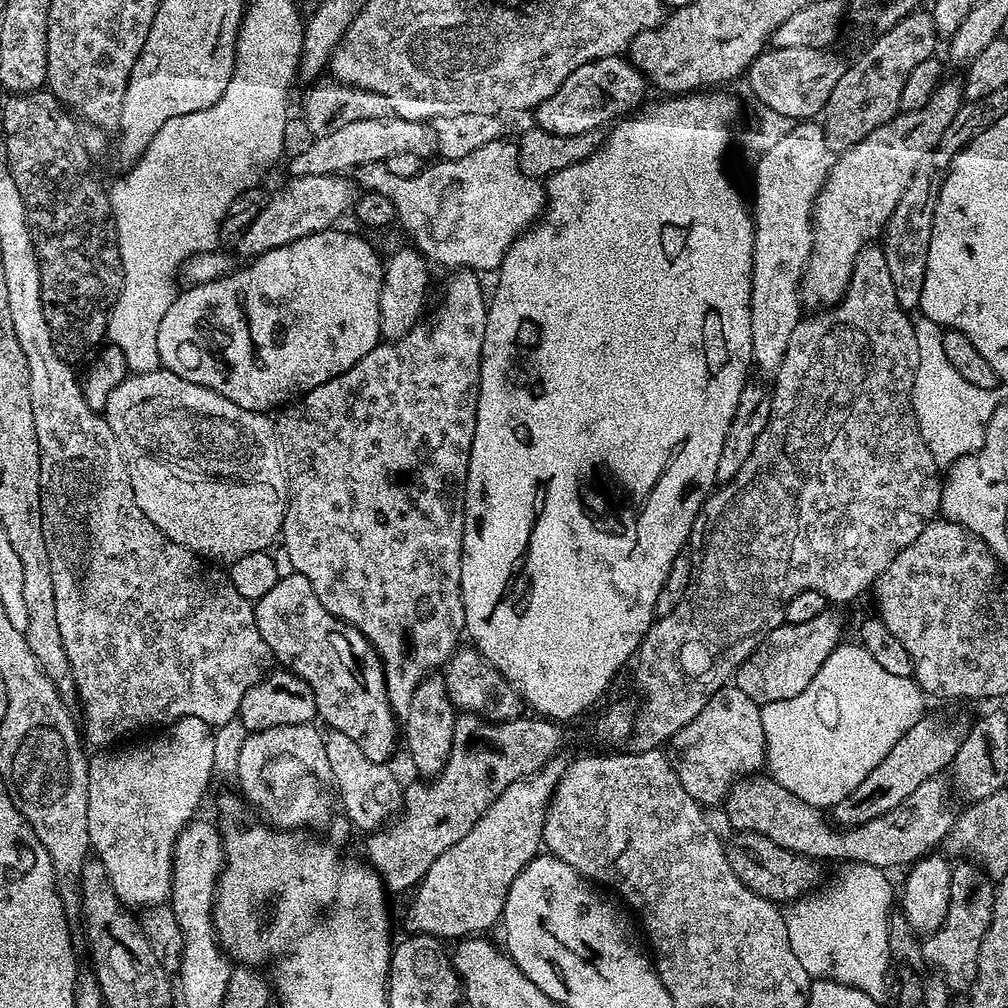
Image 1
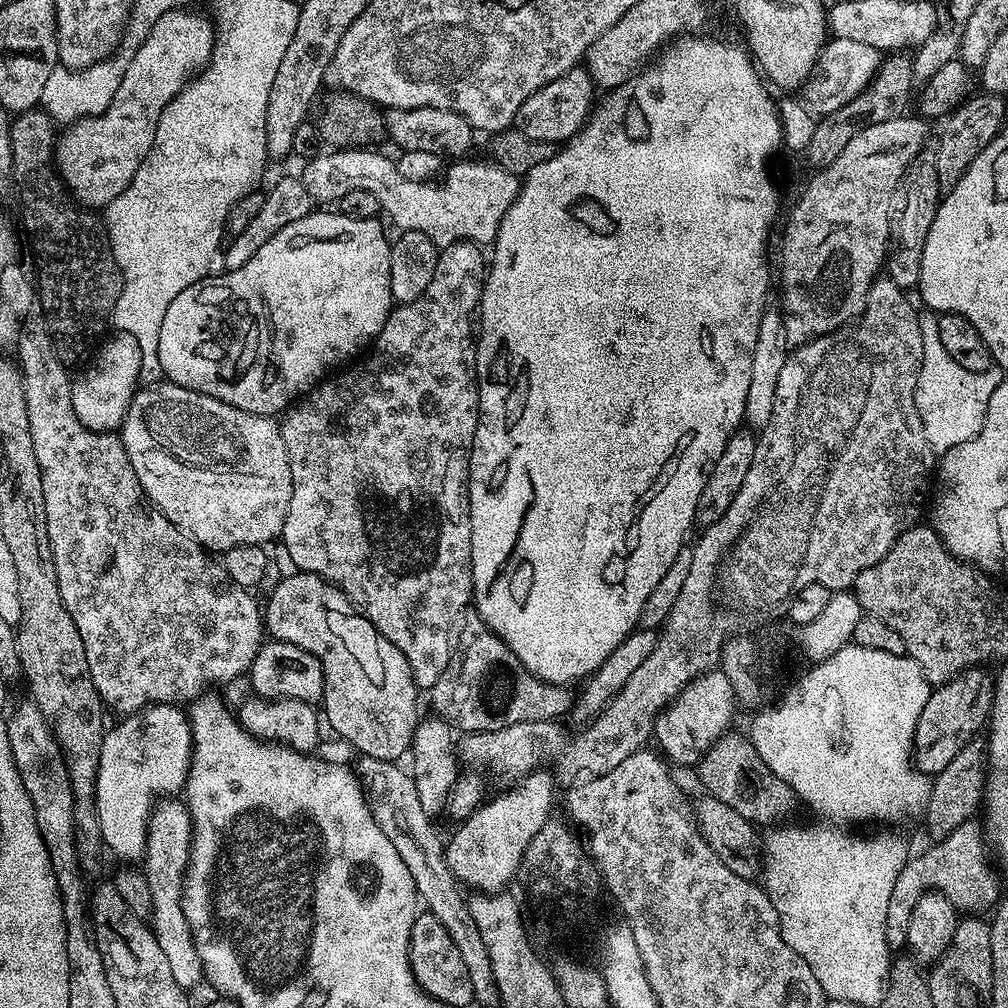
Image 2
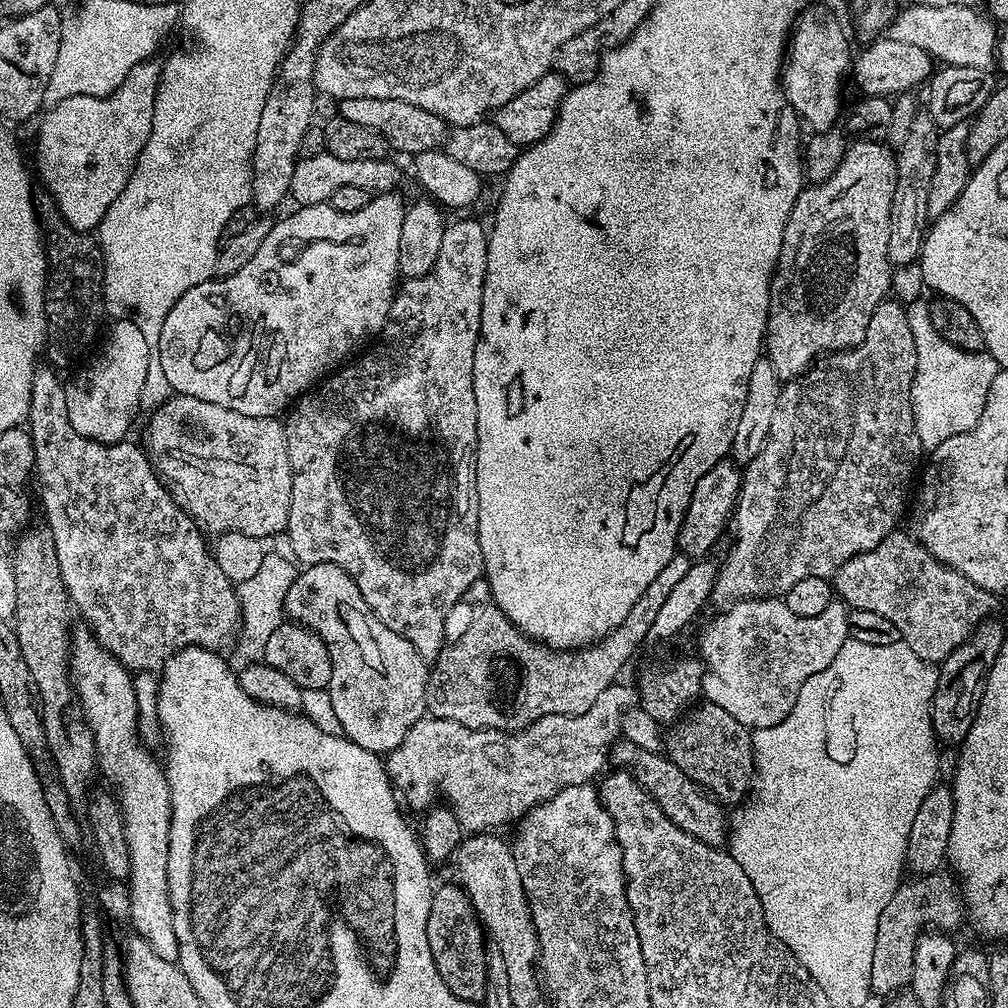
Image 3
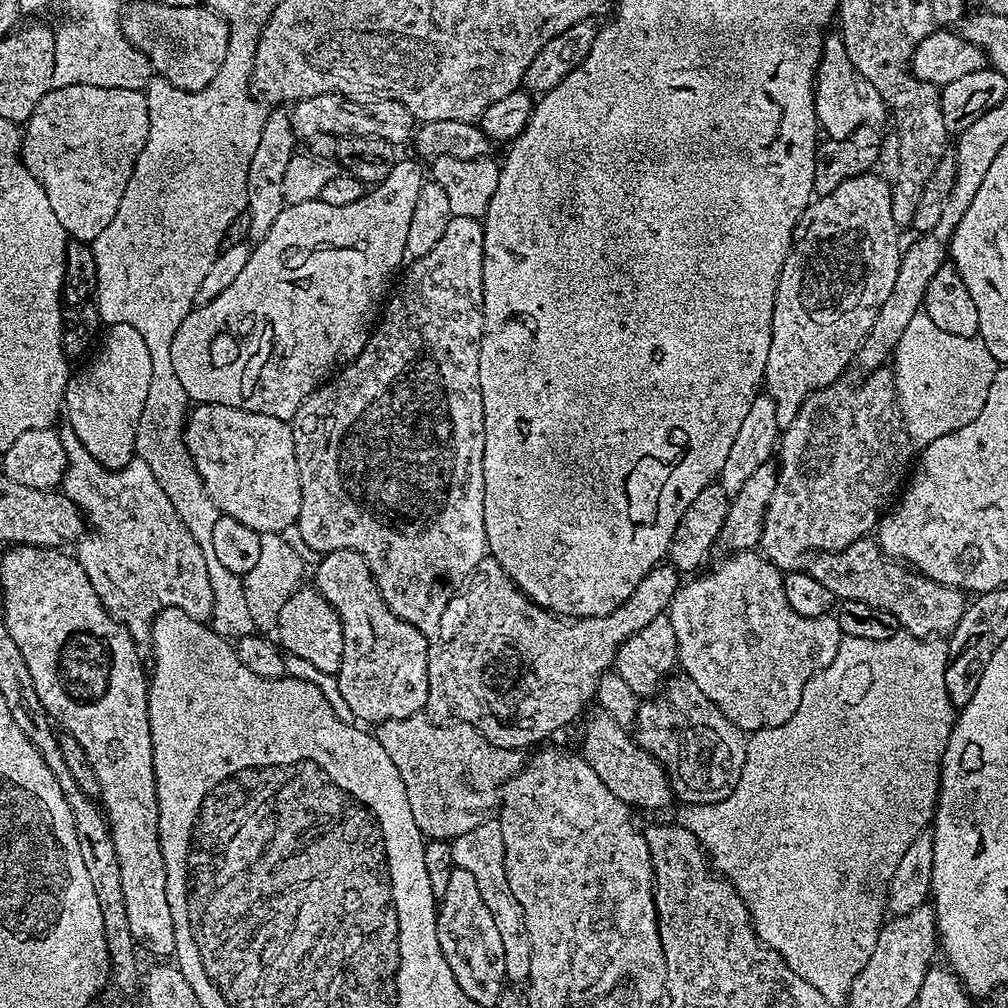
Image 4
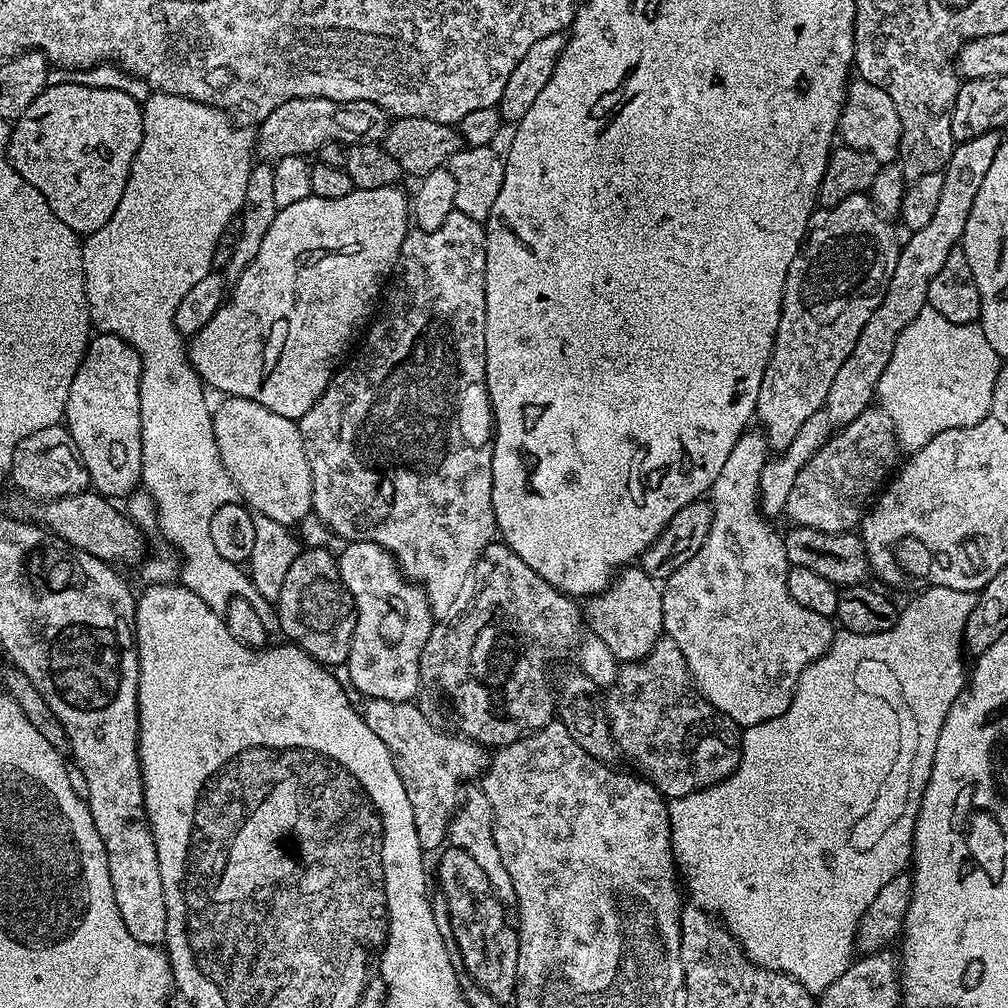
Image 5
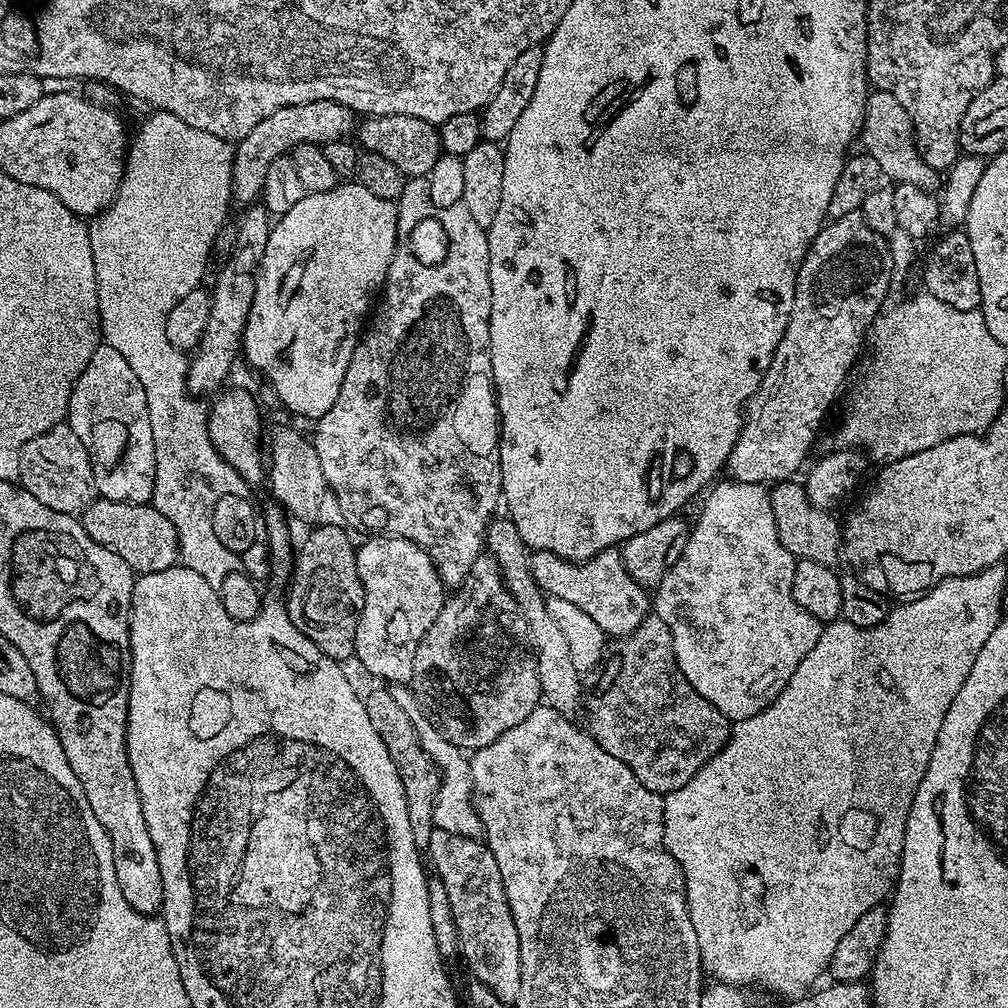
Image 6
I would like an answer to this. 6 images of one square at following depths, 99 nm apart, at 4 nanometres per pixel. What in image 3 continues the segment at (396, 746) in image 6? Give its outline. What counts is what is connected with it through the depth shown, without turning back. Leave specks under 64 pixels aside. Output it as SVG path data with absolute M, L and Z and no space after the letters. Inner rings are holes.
M617 682L602 690L598 702L594 702L590 710L577 716L554 714L540 718L521 732L467 728L458 722L450 722L428 714L414 722L414 726L410 726L406 738L402 738L400 745L387 753L388 778L403 801L414 808L420 808L419 810L433 807L437 803L436 795L441 792L448 799L445 800L447 807L456 815L465 833L484 834L489 830L500 830L498 828L511 820L519 821L528 809L541 804L543 800L549 800L561 788L595 781L605 771L604 763L609 763L612 745L621 735L621 716L631 709L637 700L638 692L635 687L627 688L624 682Z

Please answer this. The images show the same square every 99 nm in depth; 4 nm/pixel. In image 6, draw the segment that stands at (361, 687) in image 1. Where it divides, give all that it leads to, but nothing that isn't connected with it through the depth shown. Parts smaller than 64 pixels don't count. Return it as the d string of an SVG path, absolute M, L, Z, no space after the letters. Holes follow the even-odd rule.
M372 534L368 541L356 549L358 562L358 578L362 578L364 587L364 605L356 631L355 659L360 659L360 664L372 676L377 676L377 681L393 680L396 686L411 681L414 674L414 654L418 650L418 642L430 630L434 618L440 616L440 611L446 599L446 585L440 579L440 572L430 558L430 554L422 546L407 540L405 536L390 536L387 534Z

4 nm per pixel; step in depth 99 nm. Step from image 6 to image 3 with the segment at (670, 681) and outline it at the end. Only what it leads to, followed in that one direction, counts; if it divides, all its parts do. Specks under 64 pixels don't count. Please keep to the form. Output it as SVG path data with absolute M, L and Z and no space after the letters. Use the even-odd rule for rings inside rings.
M697 703L686 718L675 721L667 729L666 755L682 774L689 776L705 792L724 802L743 801L754 784L752 732L744 728L738 718L730 718L722 706L703 703Z

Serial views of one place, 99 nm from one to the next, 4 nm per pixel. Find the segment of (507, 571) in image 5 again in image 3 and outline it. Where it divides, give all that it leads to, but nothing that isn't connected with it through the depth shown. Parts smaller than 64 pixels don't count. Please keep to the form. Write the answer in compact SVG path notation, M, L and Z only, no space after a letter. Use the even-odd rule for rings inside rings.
M683 554L670 558L618 627L586 648L557 650L529 640L500 608L491 602L485 603L485 608L473 618L468 629L453 644L451 641L444 647L431 665L426 690L427 711L467 728L521 732L540 718L554 714L577 716L590 710L590 706L598 702L602 690L621 679L620 671L639 650L640 643L648 640L659 608L666 603L674 585L686 575L689 563L689 557Z

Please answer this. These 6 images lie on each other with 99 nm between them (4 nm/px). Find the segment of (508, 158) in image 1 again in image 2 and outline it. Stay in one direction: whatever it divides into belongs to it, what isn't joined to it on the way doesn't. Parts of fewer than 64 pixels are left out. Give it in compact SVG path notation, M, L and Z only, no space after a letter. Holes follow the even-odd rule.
M368 146L328 150L314 157L313 160L307 161L303 165L302 179L313 201L332 200L332 202L338 202L342 198L342 194L350 194L350 190L370 190L370 194L374 194L374 198L378 198L381 213L385 217L388 215L397 224L397 229L426 234L426 238L430 238L430 242L434 242L437 249L443 250L456 244L459 240L468 240L471 244L481 246L491 245L495 241L498 226L502 222L506 210L510 210L514 198L520 192L521 177L502 170L502 166L492 163L488 158L484 158L484 160L457 159L453 163L456 165L449 172L447 169L443 173L444 184L440 184L441 182L430 180L414 182L410 178L406 178L401 174L397 161L393 157L391 160L390 157L383 156L380 152L371 152L372 150Z

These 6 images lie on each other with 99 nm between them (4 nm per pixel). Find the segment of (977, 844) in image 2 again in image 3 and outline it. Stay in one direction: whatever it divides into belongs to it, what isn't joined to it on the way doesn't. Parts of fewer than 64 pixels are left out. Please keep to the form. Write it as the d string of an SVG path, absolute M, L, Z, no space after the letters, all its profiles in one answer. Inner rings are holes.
M947 871L932 872L929 876L918 876L901 883L894 898L886 902L882 918L878 918L878 938L874 940L872 967L873 993L877 997L888 998L907 989L914 974L914 952L920 935L929 930L953 930L965 920L966 909L957 881Z

